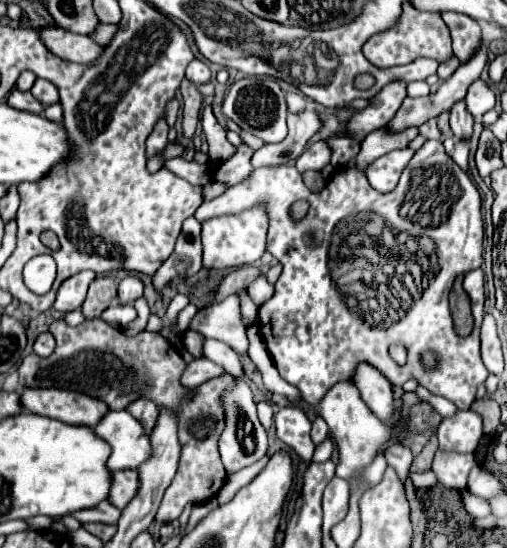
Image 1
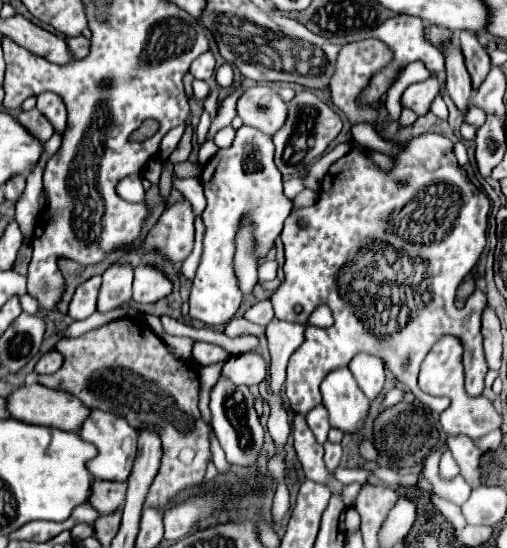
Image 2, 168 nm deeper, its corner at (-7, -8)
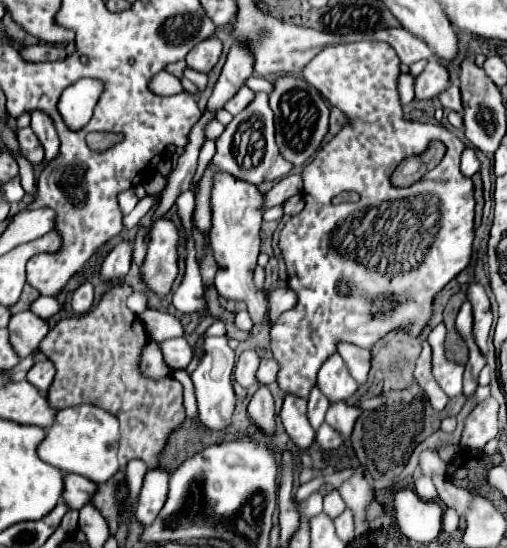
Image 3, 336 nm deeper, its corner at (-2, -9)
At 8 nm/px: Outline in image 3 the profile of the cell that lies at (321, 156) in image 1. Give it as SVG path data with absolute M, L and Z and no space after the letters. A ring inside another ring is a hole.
M219 173L219 177L215 177L211 205L213 205L211 247L215 251L215 261L219 267L215 277L215 287L221 297L243 301L247 305L247 311L251 313L253 323L259 323L265 319L267 301L265 301L265 293L259 291L253 283L253 269L257 265L259 247L261 247L259 229L265 211L265 193L247 181L227 177L227 173Z

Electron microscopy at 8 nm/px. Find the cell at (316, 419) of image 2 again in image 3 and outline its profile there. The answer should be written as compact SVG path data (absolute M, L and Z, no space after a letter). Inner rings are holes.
M313 389L311 397L307 401L309 401L309 407L307 407L309 423L311 423L313 429L319 429L321 423L325 421L325 413L329 409L329 401L327 401L327 397L323 397L323 393L319 389Z

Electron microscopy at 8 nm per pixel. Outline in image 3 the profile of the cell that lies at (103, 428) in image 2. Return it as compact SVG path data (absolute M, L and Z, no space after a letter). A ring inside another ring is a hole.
M77 405L61 409L55 417L55 425L47 429L43 445L39 445L39 457L63 473L77 473L95 483L109 481L119 469L119 419L95 405Z

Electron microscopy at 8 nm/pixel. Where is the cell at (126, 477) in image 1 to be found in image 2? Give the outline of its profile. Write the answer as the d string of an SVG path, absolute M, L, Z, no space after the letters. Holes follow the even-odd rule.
M94 480L92 482L92 496L88 496L88 502L100 514L110 514L124 504L124 492L126 492L126 482Z

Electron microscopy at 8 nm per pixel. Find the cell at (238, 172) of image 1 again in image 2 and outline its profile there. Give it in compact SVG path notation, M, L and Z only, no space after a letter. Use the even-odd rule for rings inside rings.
M240 126L230 148L220 148L204 166L200 174L204 194L208 200L206 210L202 212L204 222L204 250L200 264L194 276L192 294L190 294L190 318L198 318L204 324L228 324L236 310L240 308L242 294L232 268L234 258L234 238L238 232L240 218L248 214L256 230L256 252L258 258L264 258L266 252L274 246L276 238L282 232L282 224L292 210L290 200L284 200L282 194L282 174L274 164L274 144L270 136L252 128Z

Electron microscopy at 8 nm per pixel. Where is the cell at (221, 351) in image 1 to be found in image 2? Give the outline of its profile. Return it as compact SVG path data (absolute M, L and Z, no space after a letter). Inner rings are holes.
M194 342L194 346L192 346L192 358L194 358L194 362L198 362L198 364L202 364L202 366L208 366L208 364L226 360L228 354L226 354L220 346L216 346L216 344Z

